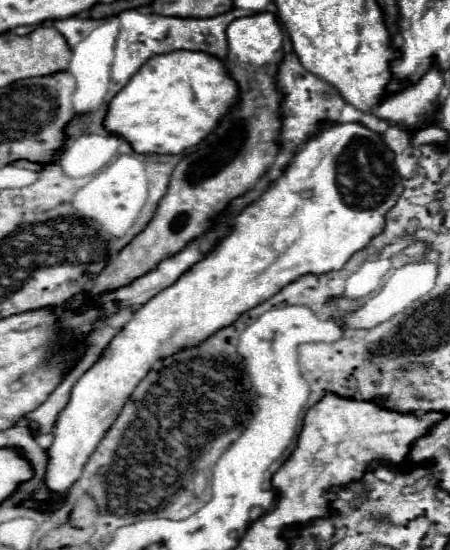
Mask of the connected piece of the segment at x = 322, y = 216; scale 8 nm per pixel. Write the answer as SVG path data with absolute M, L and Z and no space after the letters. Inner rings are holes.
M362 124L320 126L318 134L306 142L304 150L296 152L290 158L286 170L270 182L270 188L260 196L260 200L256 200L254 204L244 208L244 212L232 218L232 234L220 240L216 250L208 254L202 262L194 264L188 272L184 272L178 282L164 288L144 306L140 306L134 312L132 320L112 338L112 342L92 364L92 368L82 374L82 378L72 388L70 402L58 414L54 424L54 442L48 448L48 464L44 474L44 486L48 488L50 498L42 502L28 498L22 500L20 506L38 512L60 510L64 506L64 498L70 486L82 476L84 464L88 462L90 454L96 450L108 428L116 422L116 416L124 408L126 400L130 398L138 382L150 372L154 362L168 358L182 348L204 342L208 336L230 326L240 314L266 302L300 276L340 270L354 252L362 250L374 236L384 230L386 212L396 204L402 190L402 180L398 174L394 174L394 156L392 152L388 152L386 144L382 144L382 134L376 134ZM302 190L312 190L314 196L310 200L304 200L300 196Z

